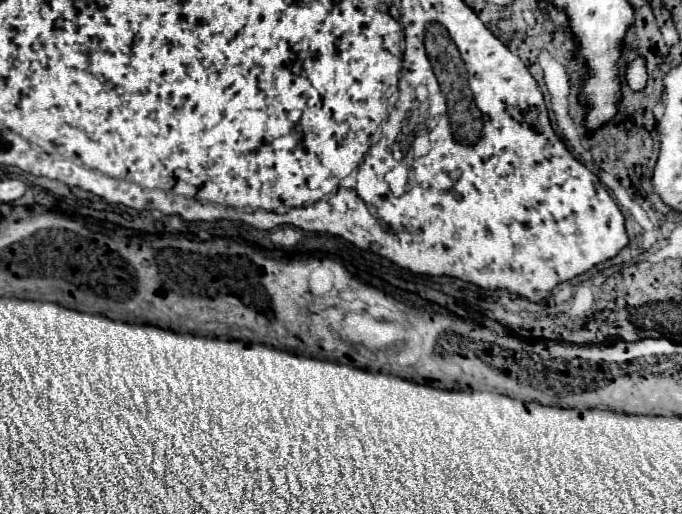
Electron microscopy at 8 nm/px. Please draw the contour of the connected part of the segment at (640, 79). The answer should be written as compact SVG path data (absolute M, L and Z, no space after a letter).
M638 58L638 60L632 60L626 68L626 80L628 80L628 86L632 90L644 90L646 86L646 80L648 80L648 72L646 72L646 60L644 58Z

